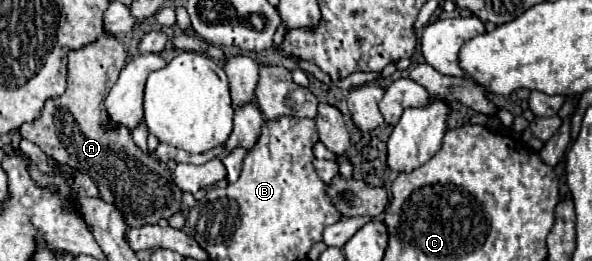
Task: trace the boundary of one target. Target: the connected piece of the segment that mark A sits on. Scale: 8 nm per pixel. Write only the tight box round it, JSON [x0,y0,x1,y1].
[20,37,182,229]

